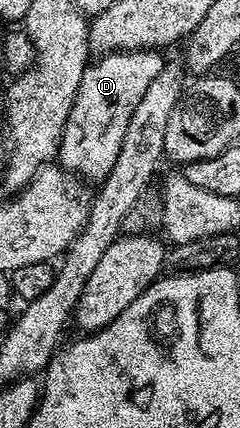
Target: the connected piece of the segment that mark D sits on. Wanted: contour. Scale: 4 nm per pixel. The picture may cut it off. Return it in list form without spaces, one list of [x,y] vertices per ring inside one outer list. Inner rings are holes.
[[[127,49],[103,53],[97,58],[99,61],[94,59],[87,64],[58,148],[57,160],[61,168],[73,171],[86,181],[101,183],[106,180],[112,167],[116,167],[116,155],[120,155],[132,111],[136,111],[140,99],[144,99],[144,91],[148,91],[152,79],[160,75],[164,64],[162,56],[153,49]]]

